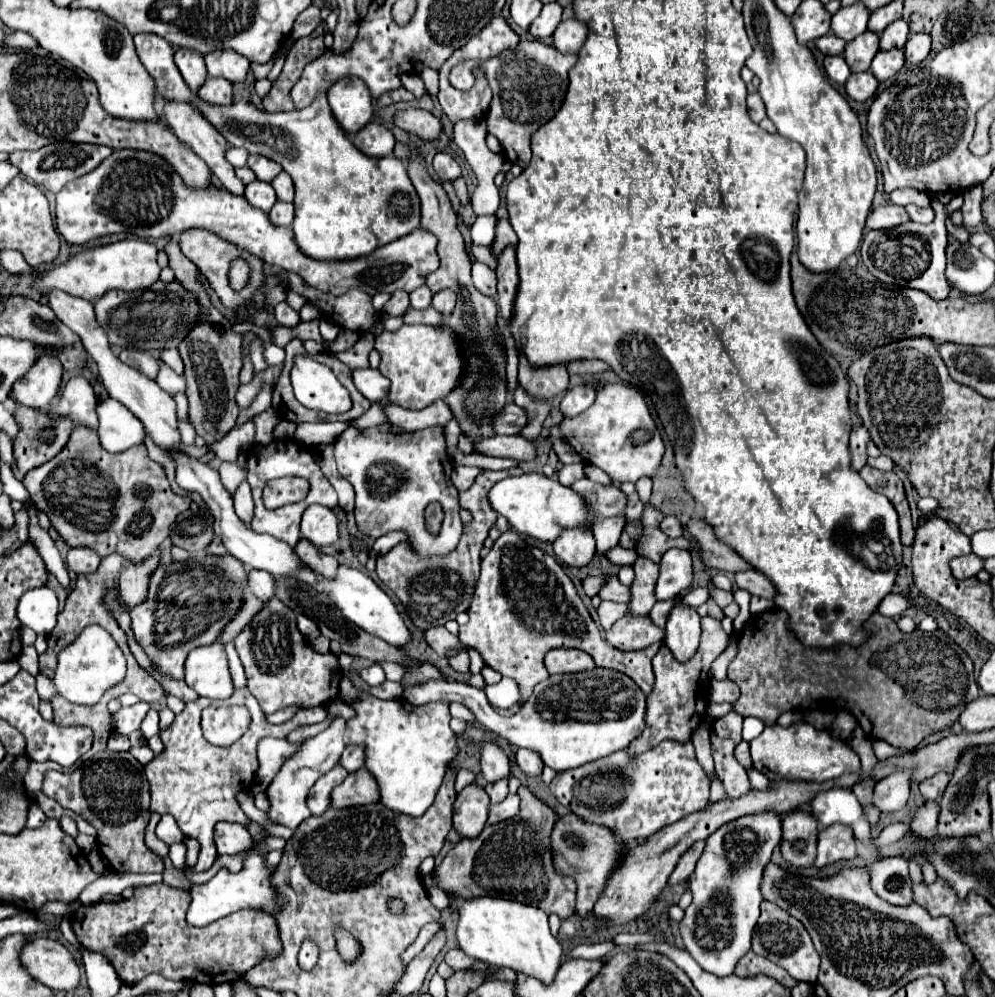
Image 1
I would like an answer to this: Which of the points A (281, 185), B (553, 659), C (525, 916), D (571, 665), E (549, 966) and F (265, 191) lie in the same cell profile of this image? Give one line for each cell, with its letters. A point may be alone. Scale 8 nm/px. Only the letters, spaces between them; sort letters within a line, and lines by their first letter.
A
B D
C E
F

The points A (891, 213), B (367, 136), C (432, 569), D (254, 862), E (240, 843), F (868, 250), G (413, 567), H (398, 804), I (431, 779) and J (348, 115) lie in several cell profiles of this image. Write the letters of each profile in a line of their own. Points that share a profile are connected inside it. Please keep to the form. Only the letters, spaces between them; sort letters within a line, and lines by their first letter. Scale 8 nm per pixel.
A
B
C G
D
E
F
H I
J

